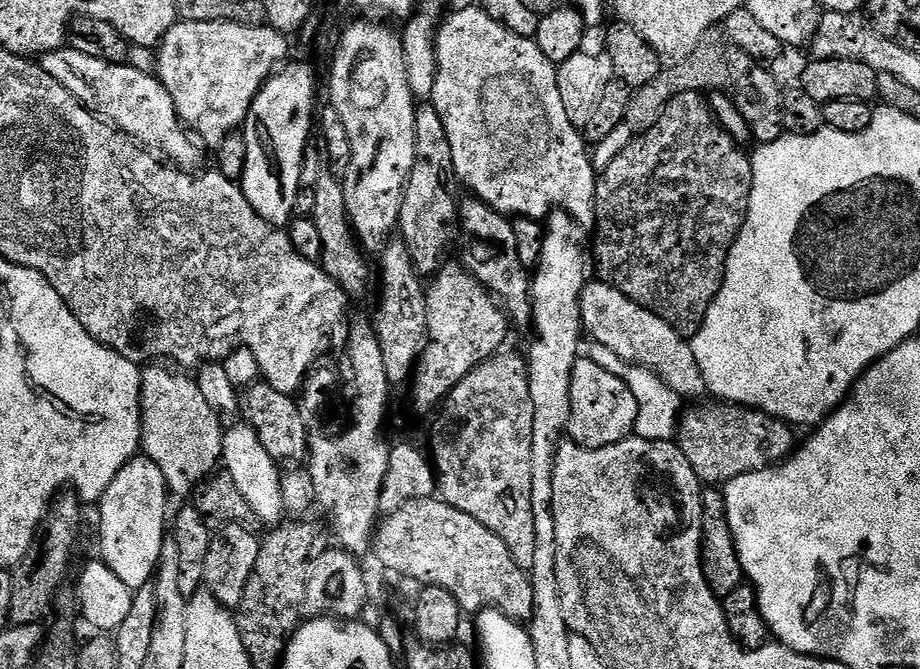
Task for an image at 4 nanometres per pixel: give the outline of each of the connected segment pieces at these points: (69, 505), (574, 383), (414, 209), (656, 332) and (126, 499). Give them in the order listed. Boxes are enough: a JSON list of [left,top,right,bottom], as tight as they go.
[[10,490,82,623],[566,359,634,448],[397,154,458,273],[580,282,706,402],[99,458,166,590]]

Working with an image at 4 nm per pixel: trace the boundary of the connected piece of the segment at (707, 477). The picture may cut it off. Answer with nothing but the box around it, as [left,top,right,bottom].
[674,402,793,486]

